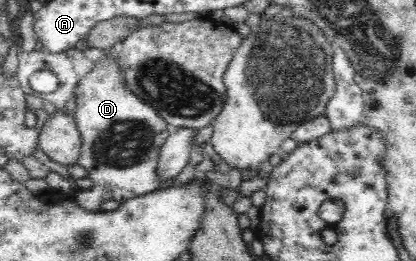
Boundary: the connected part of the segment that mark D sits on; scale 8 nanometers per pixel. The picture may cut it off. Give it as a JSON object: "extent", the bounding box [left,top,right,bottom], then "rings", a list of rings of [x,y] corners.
{"extent":[72,48,171,212],"rings":[[[109,48],[104,49],[103,53],[104,60],[93,62],[88,72],[72,85],[72,99],[76,105],[74,122],[82,139],[78,164],[88,170],[87,177],[92,180],[90,190],[76,190],[72,195],[75,203],[88,212],[100,212],[100,206],[108,200],[123,203],[160,189],[163,180],[156,171],[160,149],[171,135],[168,131],[168,123],[158,115],[158,112],[126,87],[122,67],[119,66],[120,52]]]}

